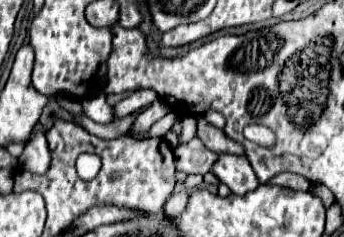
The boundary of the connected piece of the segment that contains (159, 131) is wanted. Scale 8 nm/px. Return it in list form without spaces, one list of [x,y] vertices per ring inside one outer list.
[[[171,111],[169,115],[165,115],[163,119],[159,119],[153,127],[151,127],[151,131],[147,133],[147,137],[163,137],[173,125],[175,125],[175,121],[177,121],[179,117],[175,115],[175,111]]]

